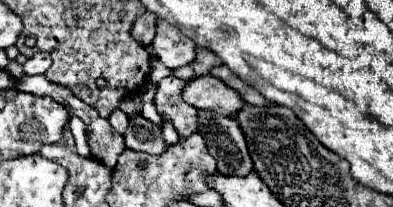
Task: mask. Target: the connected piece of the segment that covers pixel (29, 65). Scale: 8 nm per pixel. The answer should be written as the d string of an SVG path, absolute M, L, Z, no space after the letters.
M37 53L25 61L23 71L25 71L25 75L41 75L49 69L49 65L51 65L51 55L49 53Z

